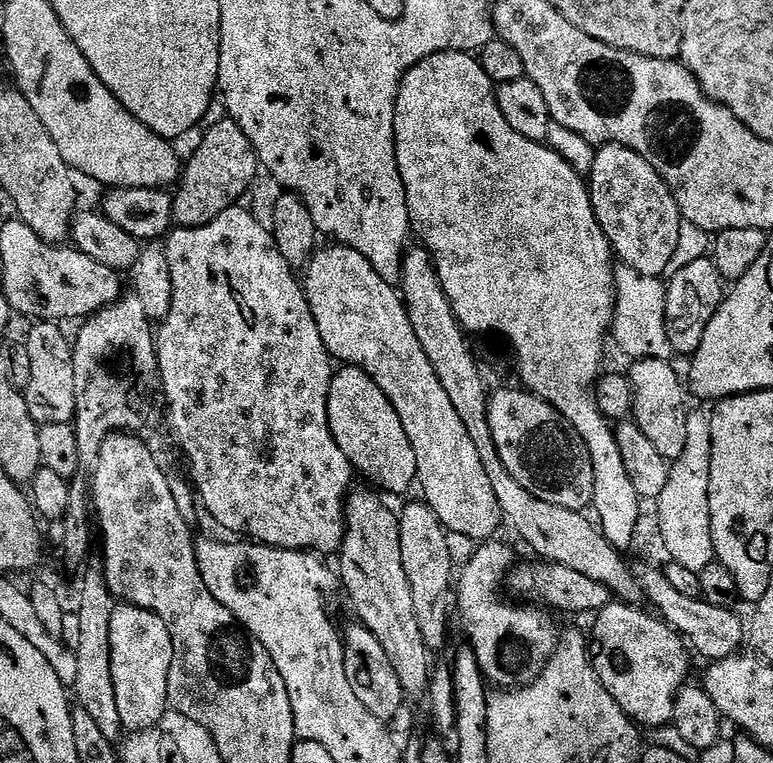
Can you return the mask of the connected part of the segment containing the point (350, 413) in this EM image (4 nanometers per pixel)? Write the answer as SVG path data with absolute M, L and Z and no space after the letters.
M345 365L333 373L328 391L328 427L349 465L358 468L379 491L404 493L416 480L417 459L401 419L381 388L360 368Z

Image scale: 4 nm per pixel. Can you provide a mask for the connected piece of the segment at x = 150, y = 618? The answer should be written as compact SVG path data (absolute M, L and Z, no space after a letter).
M130 603L115 605L110 614L110 669L120 722L129 733L154 727L170 711L168 679L174 656L170 631L158 614Z

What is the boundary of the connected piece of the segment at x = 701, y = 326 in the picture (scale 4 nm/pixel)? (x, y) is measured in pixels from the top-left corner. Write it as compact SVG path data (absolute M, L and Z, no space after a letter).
M701 256L684 266L678 274L669 277L666 284L666 330L673 353L695 355L698 346L701 345L706 326L720 308L724 297L722 286L724 282L721 274L708 256Z

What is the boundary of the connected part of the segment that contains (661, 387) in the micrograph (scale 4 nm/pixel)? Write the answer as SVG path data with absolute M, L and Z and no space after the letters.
M658 358L645 360L632 360L632 369L628 372L626 383L632 390L631 419L658 446L658 454L669 462L677 460L686 446L686 426L688 425L689 409L684 409L684 396L686 397L686 384L671 367L669 361Z

